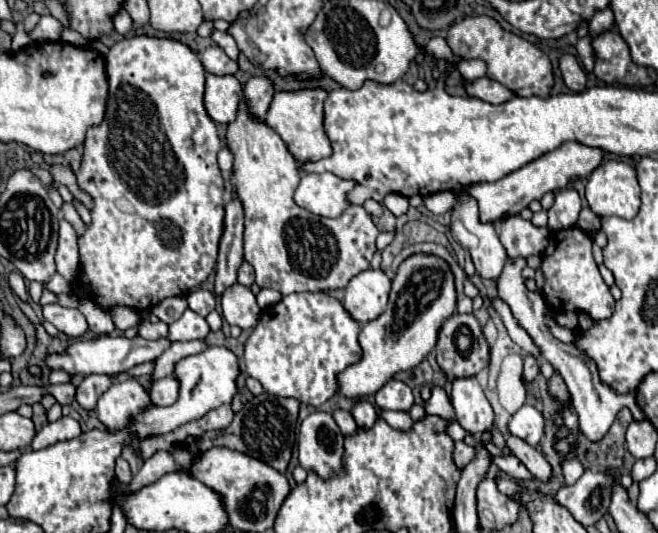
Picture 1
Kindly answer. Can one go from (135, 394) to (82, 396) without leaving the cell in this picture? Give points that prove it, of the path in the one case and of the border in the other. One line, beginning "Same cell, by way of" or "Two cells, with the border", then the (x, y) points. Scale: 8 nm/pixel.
Two cells, with the border (95, 410), (99, 397), (103, 393), (105, 393), (105, 391), (107, 391), (107, 389), (109, 389), (109, 387), (111, 387), (111, 385), (116, 380)

